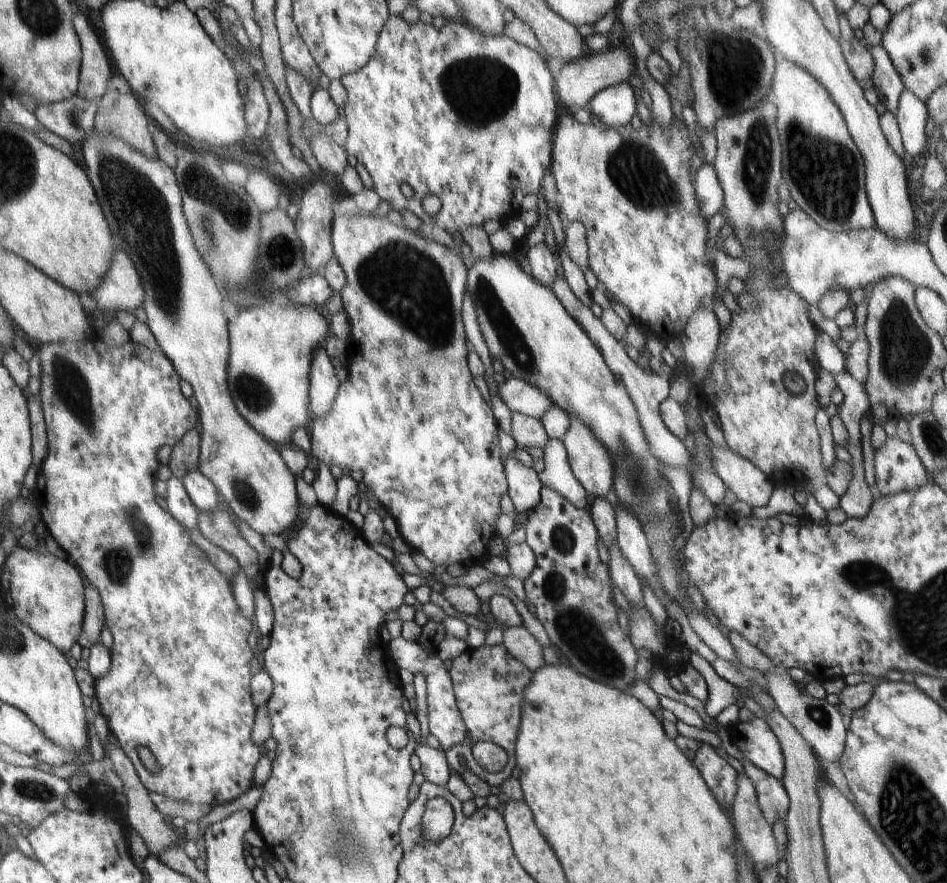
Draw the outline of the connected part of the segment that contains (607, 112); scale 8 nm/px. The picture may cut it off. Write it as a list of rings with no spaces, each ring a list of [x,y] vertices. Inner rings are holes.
[[[629,82],[604,88],[590,100],[589,104],[592,112],[606,126],[630,125],[632,117],[637,112],[636,96],[632,83]]]

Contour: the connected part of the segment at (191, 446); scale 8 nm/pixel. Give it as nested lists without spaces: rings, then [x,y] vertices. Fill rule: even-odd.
[[[191,429],[184,434],[184,437],[174,447],[170,454],[168,467],[172,477],[182,481],[182,478],[192,472],[199,470],[201,439],[196,429]]]

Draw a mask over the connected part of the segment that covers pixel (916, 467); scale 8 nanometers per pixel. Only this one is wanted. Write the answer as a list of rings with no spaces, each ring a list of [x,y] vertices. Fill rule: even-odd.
[[[888,437],[880,450],[875,450],[874,472],[875,492],[884,497],[913,491],[931,481],[914,447],[898,437]]]

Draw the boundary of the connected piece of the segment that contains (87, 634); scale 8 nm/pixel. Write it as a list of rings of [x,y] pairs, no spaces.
[[[86,583],[84,588],[85,610],[82,630],[77,639],[77,644],[83,648],[92,648],[94,644],[101,642],[100,634],[106,627],[103,605],[98,590]]]

